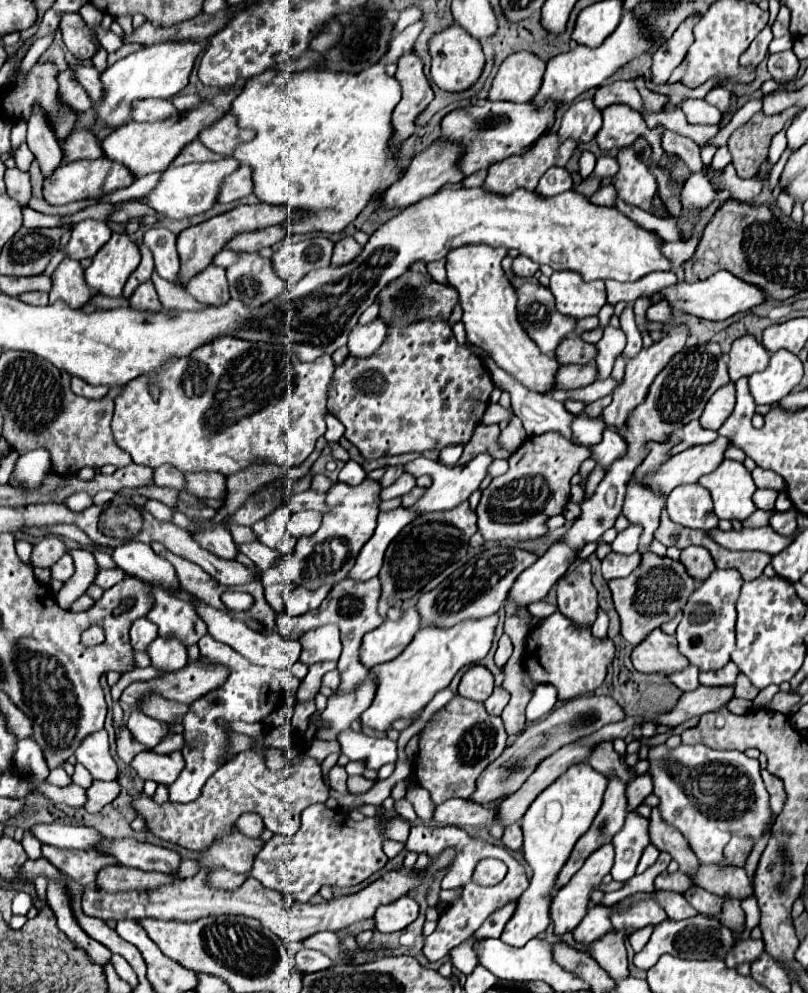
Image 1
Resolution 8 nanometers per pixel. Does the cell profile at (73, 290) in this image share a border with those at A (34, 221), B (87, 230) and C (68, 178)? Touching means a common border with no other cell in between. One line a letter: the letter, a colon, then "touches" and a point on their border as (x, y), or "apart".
A: apart
B: touches (73, 258)
C: apart

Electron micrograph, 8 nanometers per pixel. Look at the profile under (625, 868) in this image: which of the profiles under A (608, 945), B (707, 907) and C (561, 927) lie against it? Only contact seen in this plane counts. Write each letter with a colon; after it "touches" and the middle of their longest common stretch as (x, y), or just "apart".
A: apart
B: apart
C: touches (614, 857)

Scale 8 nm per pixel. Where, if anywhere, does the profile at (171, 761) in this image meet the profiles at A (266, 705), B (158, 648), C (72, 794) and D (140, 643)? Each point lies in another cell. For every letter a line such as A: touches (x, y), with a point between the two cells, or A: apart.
A: touches (181, 771)
B: apart
C: apart
D: apart

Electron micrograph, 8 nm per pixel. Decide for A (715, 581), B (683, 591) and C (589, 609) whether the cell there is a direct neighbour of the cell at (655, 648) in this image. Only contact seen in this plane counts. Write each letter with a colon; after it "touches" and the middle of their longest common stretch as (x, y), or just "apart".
A: touches (679, 650)
B: touches (646, 636)
C: apart

